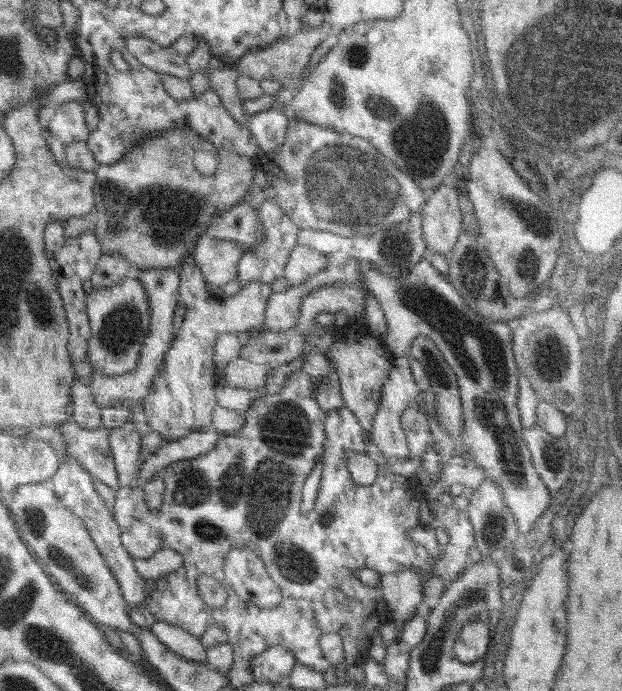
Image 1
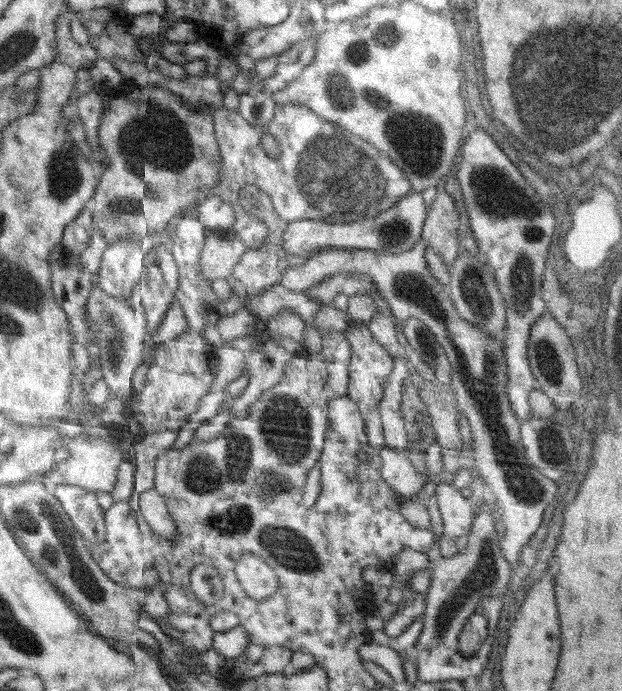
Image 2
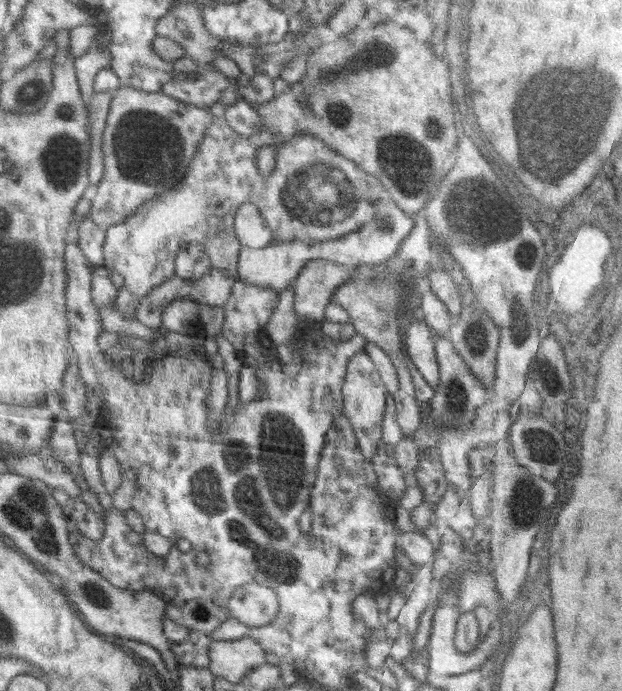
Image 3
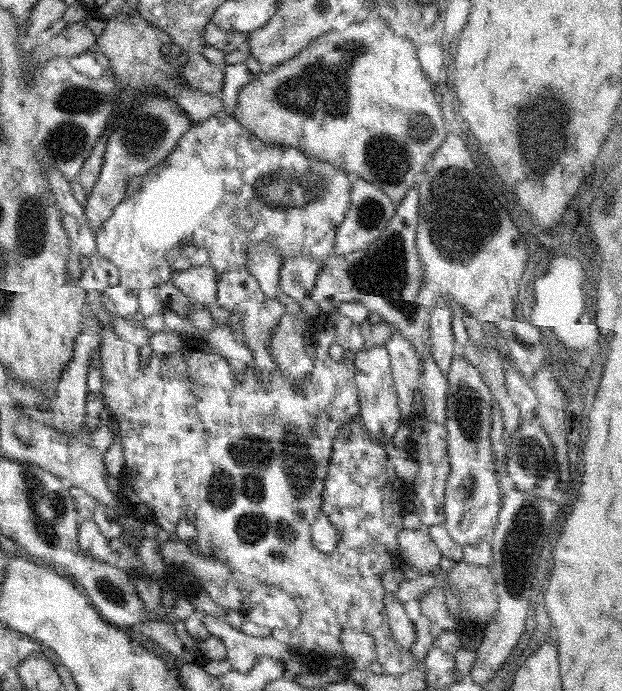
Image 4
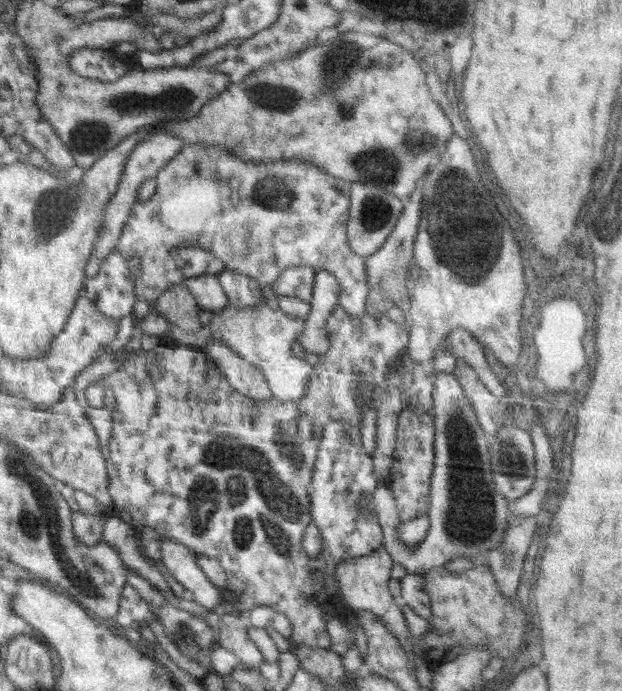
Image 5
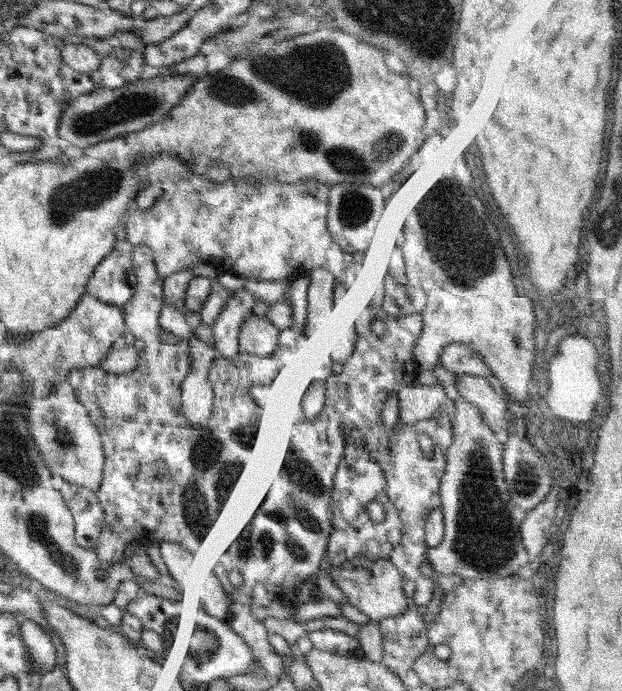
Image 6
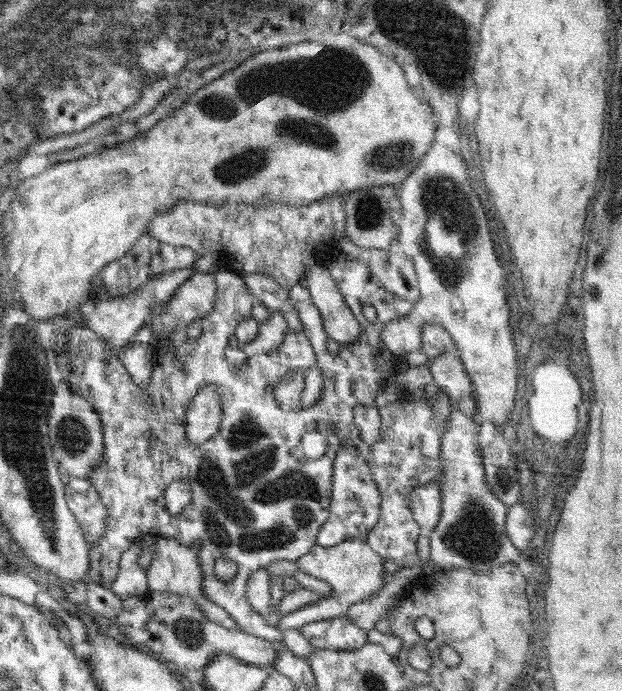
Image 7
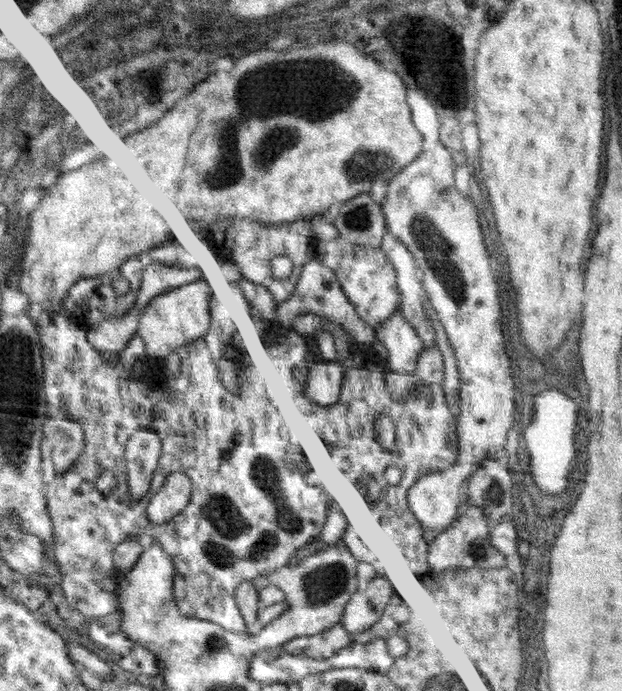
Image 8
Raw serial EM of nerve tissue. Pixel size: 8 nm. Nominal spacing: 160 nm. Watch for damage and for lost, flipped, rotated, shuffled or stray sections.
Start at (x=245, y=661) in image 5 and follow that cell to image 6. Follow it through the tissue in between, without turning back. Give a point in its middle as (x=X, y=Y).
(x=275, y=499)

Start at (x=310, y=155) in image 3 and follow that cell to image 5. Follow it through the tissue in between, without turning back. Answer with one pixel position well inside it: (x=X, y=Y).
(x=260, y=218)

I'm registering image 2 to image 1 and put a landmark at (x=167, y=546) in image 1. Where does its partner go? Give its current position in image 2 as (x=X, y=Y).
(x=168, y=537)

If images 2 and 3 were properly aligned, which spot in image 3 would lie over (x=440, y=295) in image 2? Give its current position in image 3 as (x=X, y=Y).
(x=436, y=312)

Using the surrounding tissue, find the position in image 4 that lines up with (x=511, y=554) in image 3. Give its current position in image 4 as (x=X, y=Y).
(x=518, y=563)

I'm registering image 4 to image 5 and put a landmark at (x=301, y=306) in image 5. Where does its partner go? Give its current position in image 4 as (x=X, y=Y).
(x=311, y=307)

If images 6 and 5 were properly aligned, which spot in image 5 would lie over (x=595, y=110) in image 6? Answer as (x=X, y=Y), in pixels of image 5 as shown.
(x=594, y=107)

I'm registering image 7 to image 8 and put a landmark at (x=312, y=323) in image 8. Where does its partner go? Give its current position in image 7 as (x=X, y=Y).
(x=312, y=322)

